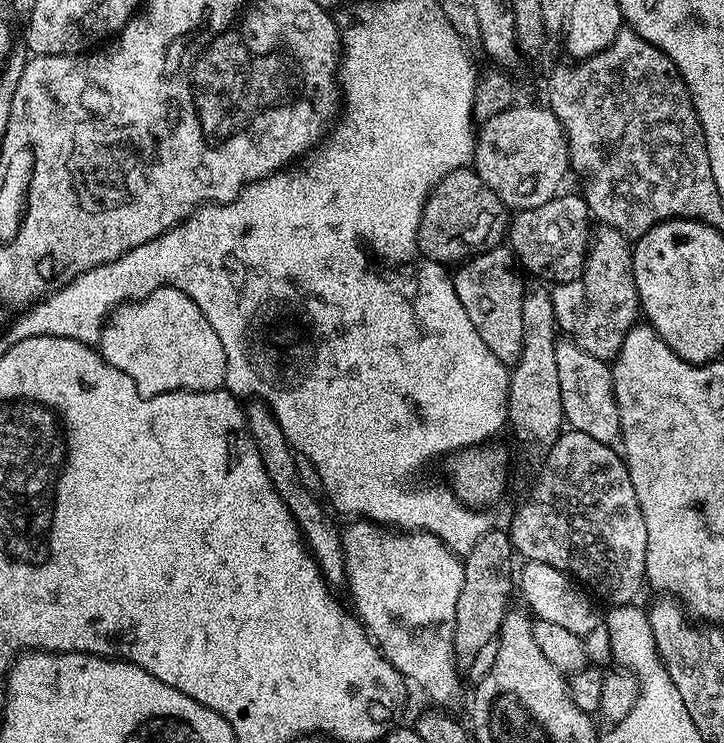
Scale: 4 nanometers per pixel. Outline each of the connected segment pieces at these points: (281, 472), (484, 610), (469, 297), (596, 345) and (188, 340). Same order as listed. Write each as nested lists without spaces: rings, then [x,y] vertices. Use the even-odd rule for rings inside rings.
[[[252,402],[247,405],[246,415],[248,417],[248,429],[258,446],[258,454],[262,458],[262,466],[266,466],[266,474],[278,490],[278,498],[290,510],[294,522],[300,528],[300,534],[308,546],[308,551],[316,559],[320,572],[329,585],[343,585],[346,580],[344,573],[344,542],[341,529],[336,529],[336,524],[324,513],[325,505],[306,486],[302,486],[302,478],[298,478],[298,466],[296,465],[297,453],[294,451],[291,442],[282,434],[282,426],[274,418],[274,414],[263,402]]]
[[[489,530],[481,540],[474,542],[474,550],[470,550],[463,557],[464,581],[462,582],[462,594],[458,594],[458,610],[454,618],[454,650],[457,661],[472,660],[488,643],[500,635],[500,627],[504,621],[504,615],[510,610],[508,599],[514,594],[514,570],[512,574],[512,560],[514,561],[514,549],[509,533]]]
[[[485,247],[483,251],[461,263],[455,271],[457,272],[454,272],[452,281],[458,294],[458,302],[462,302],[462,310],[466,310],[470,322],[474,322],[478,338],[486,342],[494,358],[509,366],[516,365],[522,354],[524,288],[522,283],[520,284],[521,273],[518,271],[518,261],[511,247]]]
[[[597,227],[588,249],[588,261],[584,264],[582,285],[588,305],[584,308],[578,343],[586,354],[594,354],[594,358],[605,362],[616,359],[622,344],[626,342],[626,334],[636,327],[641,315],[640,299],[632,273],[633,247],[633,241],[618,230]]]
[[[158,288],[145,300],[121,304],[100,331],[98,351],[110,366],[122,370],[122,374],[130,374],[146,398],[167,392],[214,392],[224,388],[226,350],[222,350],[222,342],[214,326],[206,320],[206,314],[202,314],[196,303],[177,288]]]

